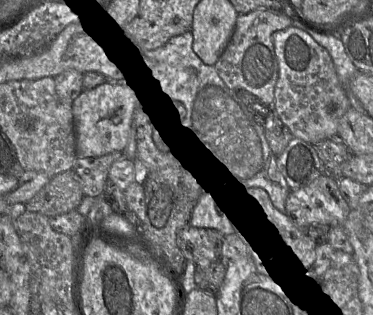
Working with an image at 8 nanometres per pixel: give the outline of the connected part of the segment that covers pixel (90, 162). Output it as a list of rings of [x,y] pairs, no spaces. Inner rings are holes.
[[[112,152],[100,157],[76,158],[72,169],[81,179],[83,194],[93,198],[103,195],[111,165],[123,157],[121,152]]]

